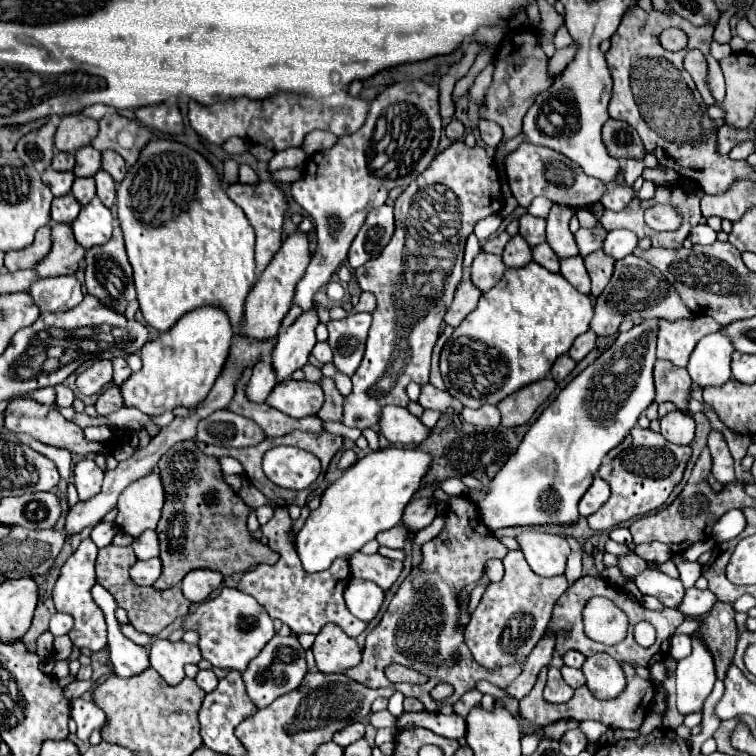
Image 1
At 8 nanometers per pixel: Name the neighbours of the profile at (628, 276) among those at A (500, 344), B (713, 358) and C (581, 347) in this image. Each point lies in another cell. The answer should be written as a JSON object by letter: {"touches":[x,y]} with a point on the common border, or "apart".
{"A":{"touches":[591,318]},"B":"apart","C":{"touches":[592,332]}}

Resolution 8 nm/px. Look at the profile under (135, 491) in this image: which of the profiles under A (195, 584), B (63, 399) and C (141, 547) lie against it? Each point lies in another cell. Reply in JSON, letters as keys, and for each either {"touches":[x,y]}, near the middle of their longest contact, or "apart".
{"A":"apart","B":"apart","C":{"touches":[144,531]}}

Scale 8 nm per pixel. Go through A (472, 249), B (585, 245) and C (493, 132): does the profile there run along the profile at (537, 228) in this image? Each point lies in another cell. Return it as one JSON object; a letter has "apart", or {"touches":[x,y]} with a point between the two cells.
{"A":"apart","B":"apart","C":"apart"}

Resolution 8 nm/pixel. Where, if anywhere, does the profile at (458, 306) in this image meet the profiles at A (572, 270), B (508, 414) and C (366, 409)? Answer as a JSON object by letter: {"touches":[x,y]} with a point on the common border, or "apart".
{"A":"apart","B":"apart","C":{"touches":[451,300]}}

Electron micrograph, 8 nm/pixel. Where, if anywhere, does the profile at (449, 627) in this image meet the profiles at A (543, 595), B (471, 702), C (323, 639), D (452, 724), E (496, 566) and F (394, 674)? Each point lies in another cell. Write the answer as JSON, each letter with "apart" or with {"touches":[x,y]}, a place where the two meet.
{"A":{"touches":[477,662]},"B":{"touches":[462,695]},"C":{"touches":[357,664]},"D":{"touches":[431,712]},"E":{"touches":[488,561]},"F":{"touches":[406,666]}}

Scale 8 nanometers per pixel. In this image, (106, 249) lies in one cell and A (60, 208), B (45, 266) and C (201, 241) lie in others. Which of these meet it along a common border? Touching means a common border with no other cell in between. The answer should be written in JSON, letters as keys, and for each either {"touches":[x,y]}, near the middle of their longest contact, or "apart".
{"A":"apart","B":{"touches":[84,257]},"C":{"touches":[127,258]}}

